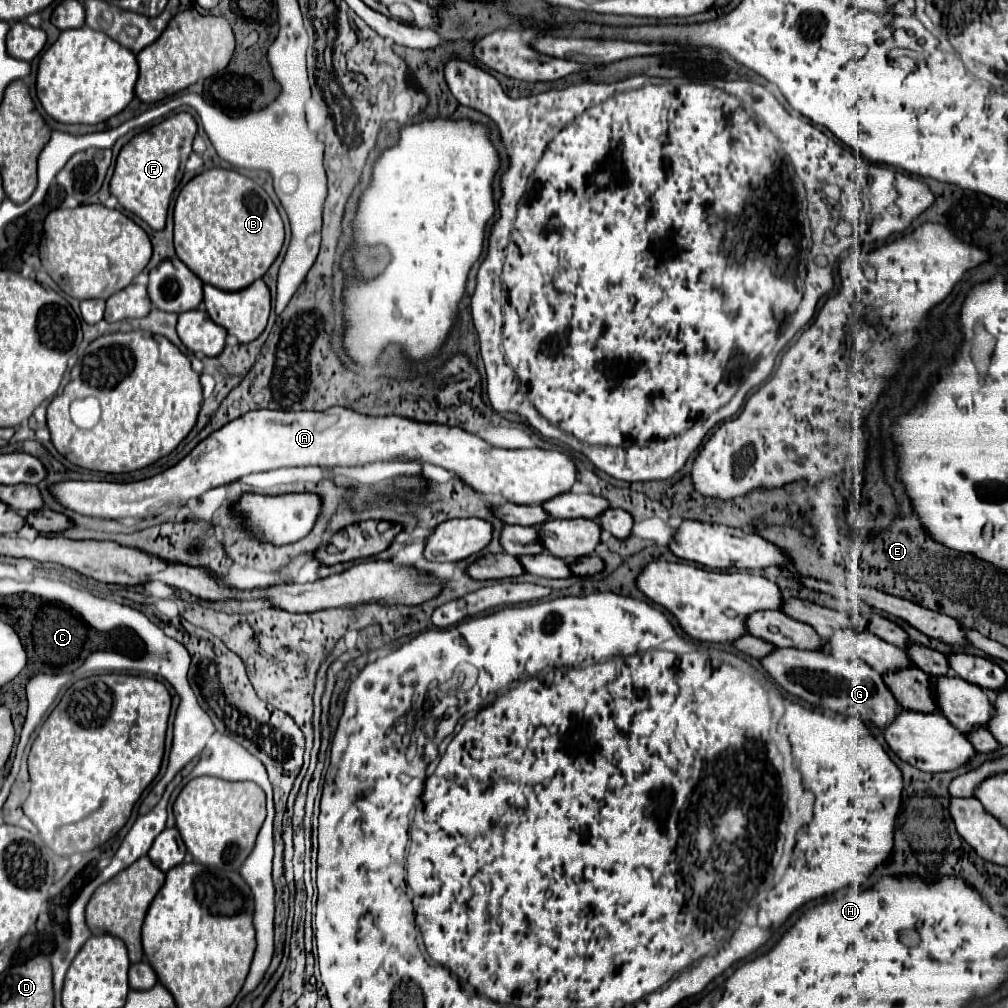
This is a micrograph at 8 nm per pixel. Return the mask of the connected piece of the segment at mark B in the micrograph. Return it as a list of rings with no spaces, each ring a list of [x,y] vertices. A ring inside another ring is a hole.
[[[224,168],[204,170],[178,194],[174,204],[176,256],[204,282],[222,290],[242,290],[262,278],[284,244],[282,218],[254,180]]]

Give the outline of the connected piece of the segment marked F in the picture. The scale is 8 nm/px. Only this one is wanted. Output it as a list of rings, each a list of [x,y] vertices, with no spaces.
[[[172,114],[166,120],[136,134],[116,158],[110,192],[118,198],[124,210],[142,218],[152,230],[162,230],[166,224],[168,204],[174,188],[182,178],[188,154],[192,152],[192,140],[196,136],[196,130],[196,120],[190,114]]]

